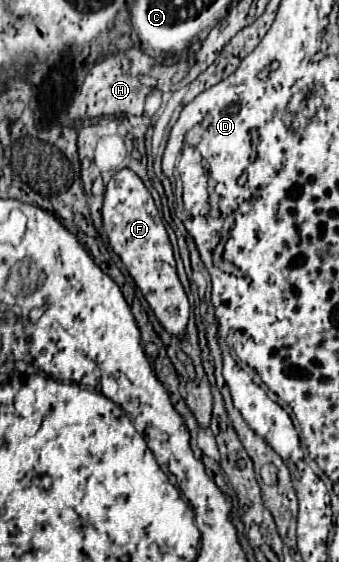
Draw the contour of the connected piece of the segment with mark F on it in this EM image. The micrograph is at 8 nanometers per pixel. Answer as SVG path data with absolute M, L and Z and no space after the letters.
M122 168L110 178L104 192L102 218L104 218L104 232L108 236L112 250L120 256L120 260L128 268L136 286L150 304L150 309L154 310L158 322L170 336L184 338L190 316L188 296L178 280L172 244L168 240L162 218L156 210L156 204L148 188L142 184L136 172Z

